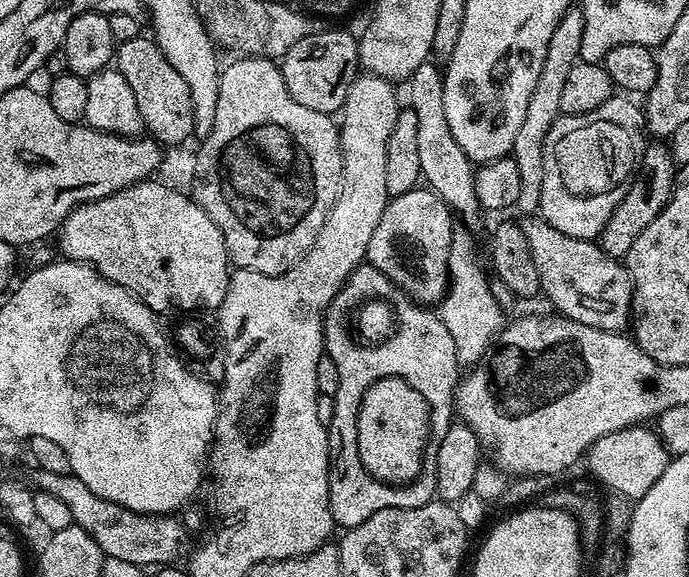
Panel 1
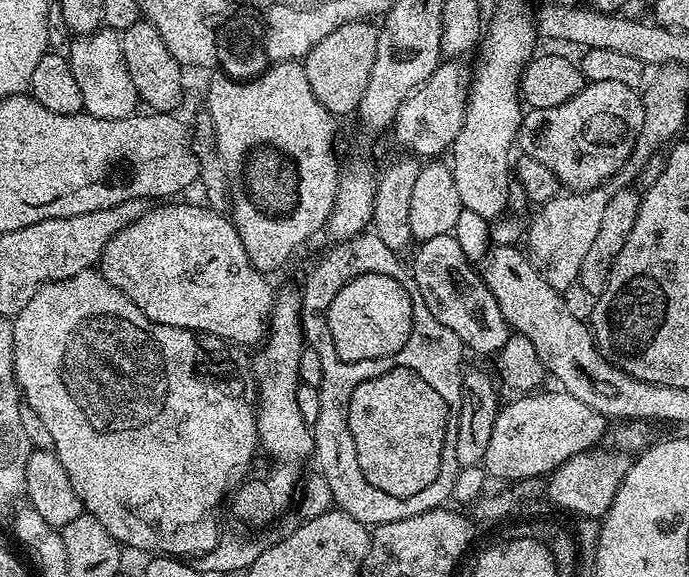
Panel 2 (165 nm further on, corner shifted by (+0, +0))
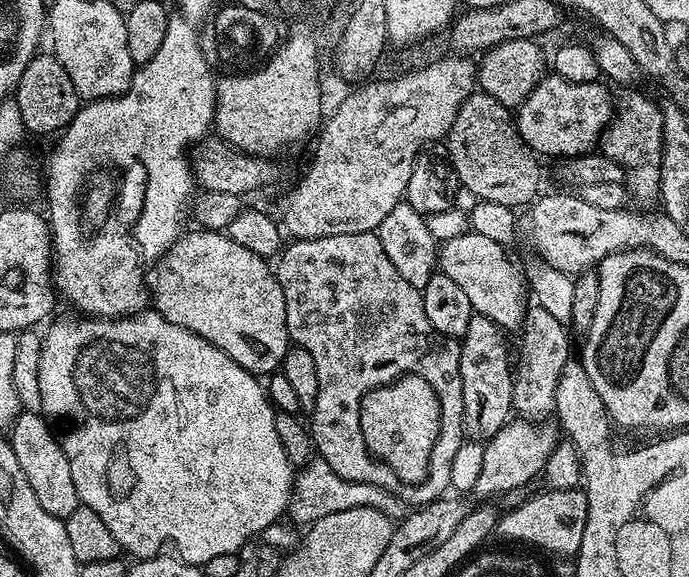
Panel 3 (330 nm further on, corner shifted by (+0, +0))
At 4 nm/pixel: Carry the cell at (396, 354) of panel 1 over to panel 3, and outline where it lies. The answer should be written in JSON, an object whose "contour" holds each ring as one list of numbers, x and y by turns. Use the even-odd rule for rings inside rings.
{"contour":[[376,232,330,234,330,238,293,239,291,243,289,248,287,245,279,253,274,271,279,283,284,280,281,284,282,294,288,292,286,308,296,308,296,312,292,312,296,320,292,320,291,332,296,332,296,336,304,340,300,347,312,344,310,358,314,358,314,366,318,366,318,402,310,410,310,431,319,459,328,463,334,474,350,482,370,482,370,486,382,486,382,490,394,494,408,506,423,506,441,499,450,488,450,466,454,463,454,454,458,454,458,446,466,436,462,410,460,340,434,330,430,318,426,318,421,289,410,286,410,282,406,282,406,278,402,278,402,274,394,270,390,258,386,258,386,250,382,250,382,242],[336,300,348,300,344,316,348,316,348,320,352,320,352,324,356,324,360,332,348,332,348,336,344,336,344,344,320,344,320,328,332,328,332,316,340,316,340,304,336,304],[408,378,422,380,430,388,434,398,444,402,444,424,440,442,434,450,430,480,424,484,420,494,408,492,408,497,404,499,402,492,398,494,398,490,392,488,392,474,386,468,374,464,370,458,366,458,356,420,356,398,360,396,360,390,380,392,404,384,404,380]]}

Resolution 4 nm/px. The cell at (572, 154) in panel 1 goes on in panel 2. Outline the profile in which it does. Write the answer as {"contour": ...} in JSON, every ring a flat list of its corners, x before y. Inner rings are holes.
{"contour":[[594,82,593,84,585,83,584,89,574,98,570,98,566,102,562,102,558,106,550,106,549,108,533,108,523,113,520,130,518,133,518,148,521,153,530,158,538,158,538,162,542,162,542,166,546,166,552,171,553,176,560,181,565,189,575,192,589,191,591,188,598,187,604,180,610,179,612,175,619,169,627,156,634,148,635,139,638,138,639,131,643,124,643,102,641,93,630,86,622,86,622,82]]}

